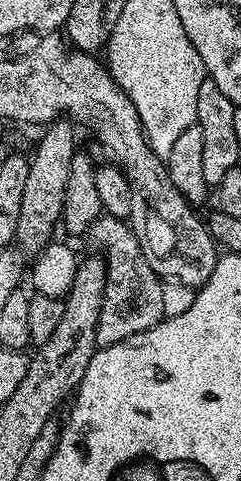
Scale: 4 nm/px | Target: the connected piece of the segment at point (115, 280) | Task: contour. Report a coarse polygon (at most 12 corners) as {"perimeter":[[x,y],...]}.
{"perimeter":[[104,213],[89,239],[103,247],[98,346],[165,318],[164,280],[130,222]]}

